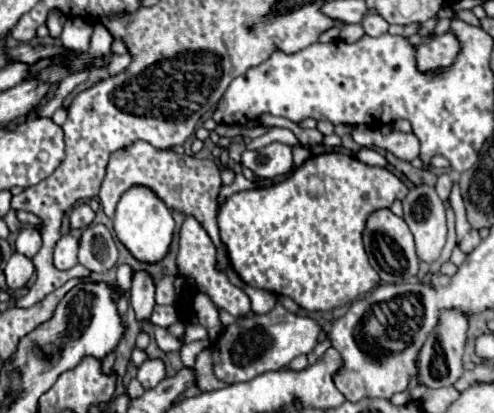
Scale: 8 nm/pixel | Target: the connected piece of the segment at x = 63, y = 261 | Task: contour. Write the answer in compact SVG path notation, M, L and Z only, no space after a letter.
M64 234L54 248L54 264L58 270L68 270L78 262L78 240L70 234Z

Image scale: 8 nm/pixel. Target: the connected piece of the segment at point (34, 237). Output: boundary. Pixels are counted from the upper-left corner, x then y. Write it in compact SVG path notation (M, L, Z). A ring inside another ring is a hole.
M24 226L14 242L14 248L16 252L32 258L42 246L42 238L40 238L40 232L34 228L34 226Z

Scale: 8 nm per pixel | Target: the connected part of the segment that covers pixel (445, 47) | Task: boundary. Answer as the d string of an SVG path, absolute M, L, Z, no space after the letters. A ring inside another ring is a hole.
M452 32L436 36L436 38L432 38L430 44L418 46L418 50L416 50L418 68L422 72L436 70L436 68L446 68L454 62L454 58L458 56L458 50L460 50L458 40L454 38Z

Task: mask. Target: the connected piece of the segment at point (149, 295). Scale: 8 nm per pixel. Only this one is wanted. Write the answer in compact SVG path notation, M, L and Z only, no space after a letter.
M138 270L132 274L132 298L130 298L130 304L136 312L136 318L140 322L148 320L150 314L152 314L152 308L154 308L154 278L146 272L146 270Z

